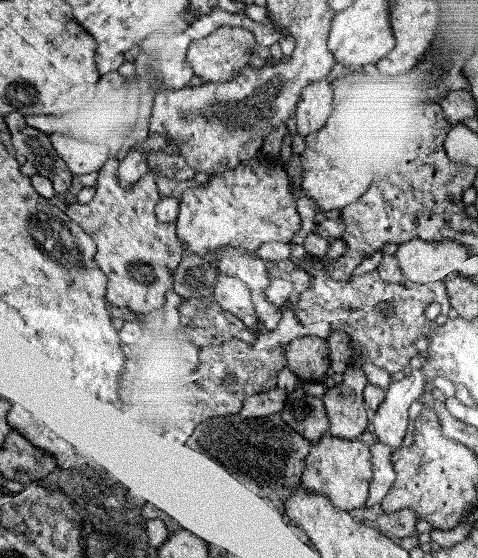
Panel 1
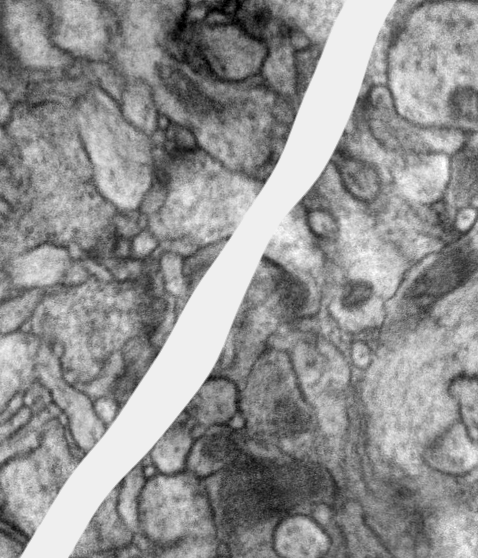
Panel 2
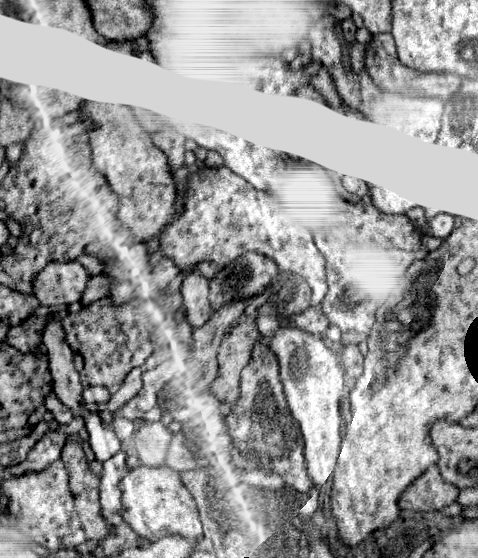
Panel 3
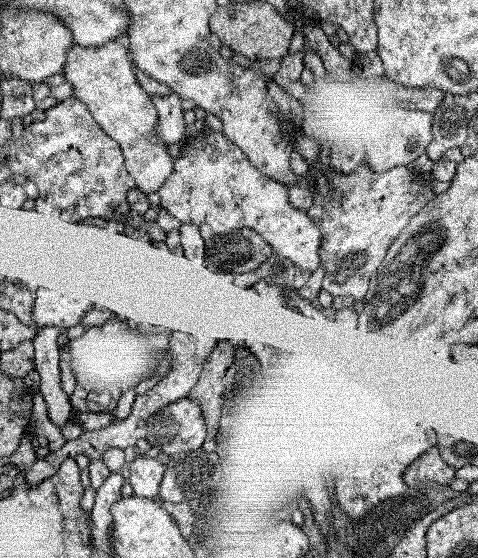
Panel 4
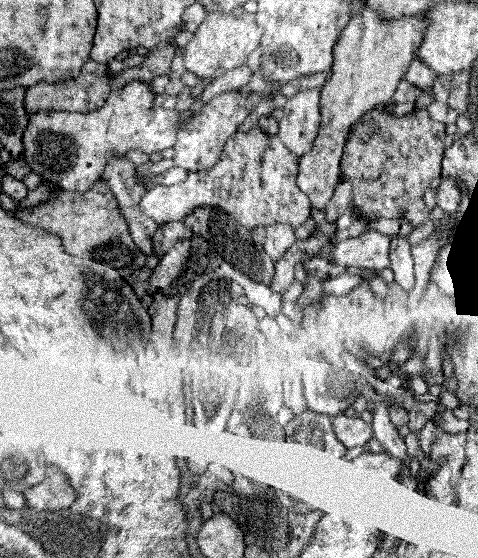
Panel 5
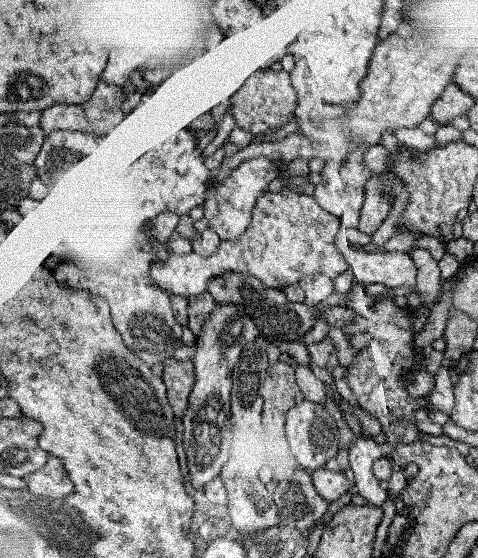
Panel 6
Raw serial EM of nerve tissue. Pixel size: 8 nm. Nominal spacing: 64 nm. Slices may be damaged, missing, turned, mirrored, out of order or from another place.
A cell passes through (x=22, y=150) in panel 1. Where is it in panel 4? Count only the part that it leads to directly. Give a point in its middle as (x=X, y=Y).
(x=449, y=122)

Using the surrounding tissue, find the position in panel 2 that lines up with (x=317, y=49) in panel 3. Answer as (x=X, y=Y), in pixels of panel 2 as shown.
(x=272, y=81)

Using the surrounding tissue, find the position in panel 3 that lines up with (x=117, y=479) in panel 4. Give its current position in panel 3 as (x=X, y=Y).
(x=124, y=452)

